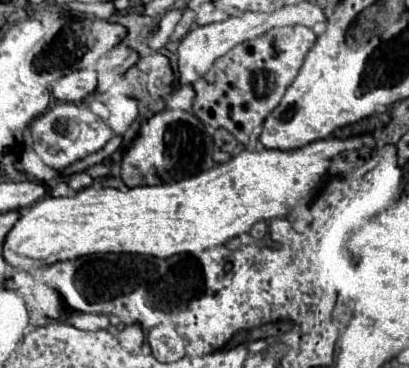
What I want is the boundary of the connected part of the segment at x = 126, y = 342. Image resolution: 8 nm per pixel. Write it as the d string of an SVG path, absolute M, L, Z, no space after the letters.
M129 324L117 332L117 338L123 344L123 348L127 348L129 352L135 352L145 342L145 332L143 332L141 324Z

